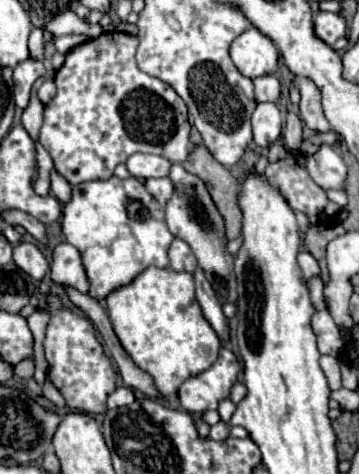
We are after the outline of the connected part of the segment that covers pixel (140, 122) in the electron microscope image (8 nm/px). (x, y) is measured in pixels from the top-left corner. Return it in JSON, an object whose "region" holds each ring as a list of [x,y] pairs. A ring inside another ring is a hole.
{"region":[[[101,33],[95,39],[71,49],[65,55],[63,67],[55,73],[57,95],[47,105],[45,121],[39,133],[39,143],[49,151],[55,169],[69,185],[81,181],[109,179],[119,163],[125,163],[133,153],[155,153],[171,163],[183,163],[191,151],[187,107],[171,85],[143,73],[135,63],[137,37],[127,33]]]}

